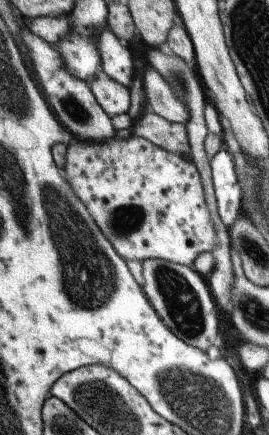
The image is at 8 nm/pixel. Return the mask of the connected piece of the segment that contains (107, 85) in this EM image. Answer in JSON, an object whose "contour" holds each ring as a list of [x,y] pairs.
{"contour":[[[108,73],[96,76],[89,84],[99,103],[111,117],[130,110],[130,88],[114,80]]]}

